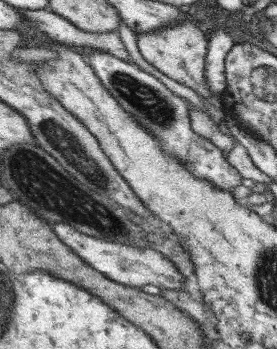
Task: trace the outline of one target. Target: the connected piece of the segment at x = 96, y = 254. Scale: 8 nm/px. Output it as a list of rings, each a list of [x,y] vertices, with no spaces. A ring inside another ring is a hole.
[[[54,223],[52,226],[56,236],[67,246],[70,246],[75,254],[78,254],[84,262],[114,282],[138,288],[144,286],[144,284],[152,284],[152,286],[157,286],[161,290],[184,288],[185,278],[172,263],[163,258],[162,254],[159,254],[156,250],[150,248],[138,250],[136,246],[128,246],[126,243],[98,239],[76,230],[74,226],[70,226],[68,223]]]

